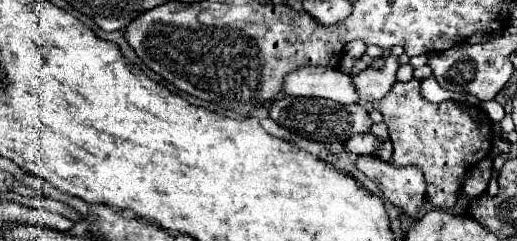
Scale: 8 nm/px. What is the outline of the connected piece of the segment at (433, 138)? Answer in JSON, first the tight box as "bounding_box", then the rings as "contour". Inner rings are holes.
{"bounding_box":[373,80,493,210],"contour":[[[419,80],[395,82],[391,96],[373,104],[383,114],[383,122],[389,126],[393,142],[395,166],[417,166],[427,180],[427,200],[435,208],[449,210],[455,206],[461,192],[461,178],[479,160],[487,158],[493,148],[493,122],[483,108],[463,102],[433,104],[419,96]],[[429,108],[429,110],[427,110]]]}

